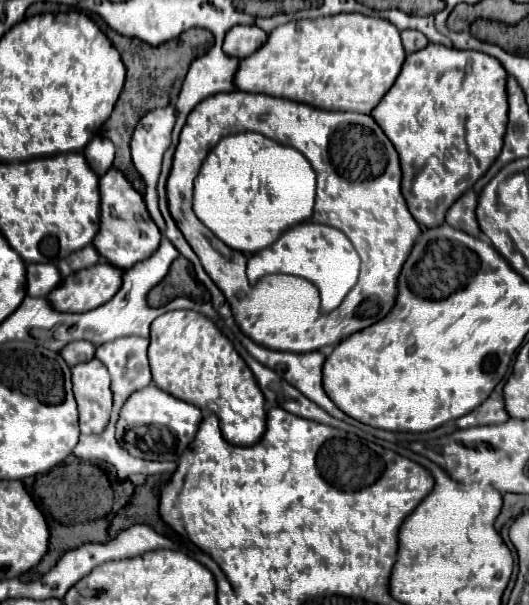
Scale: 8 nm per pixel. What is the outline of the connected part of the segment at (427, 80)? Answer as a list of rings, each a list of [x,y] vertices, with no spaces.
[[[429,44],[427,48],[407,54],[401,74],[391,90],[383,96],[377,108],[371,112],[377,124],[387,132],[389,140],[401,158],[403,182],[401,190],[413,218],[427,228],[445,222],[445,214],[451,204],[489,170],[503,148],[503,136],[507,130],[507,72],[503,64],[485,54],[473,50],[447,48],[443,44]]]

